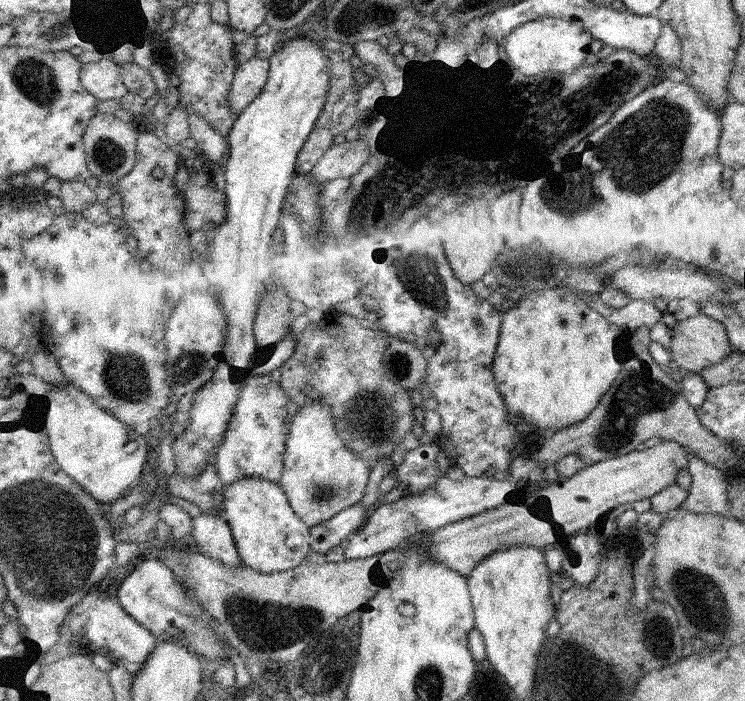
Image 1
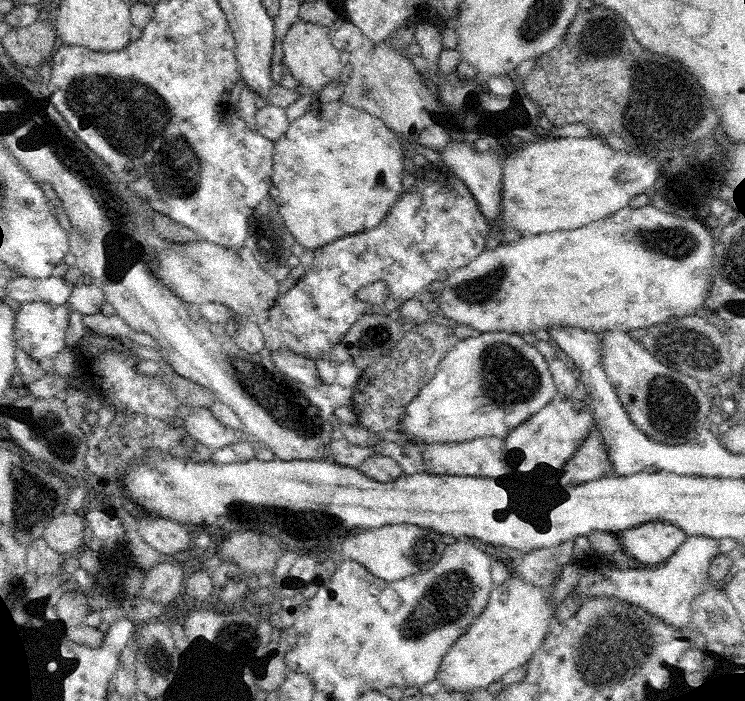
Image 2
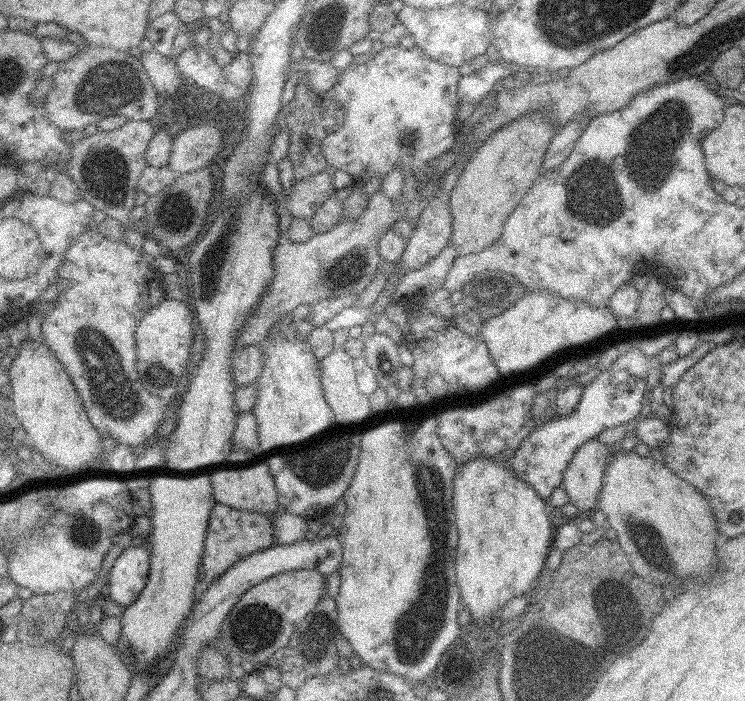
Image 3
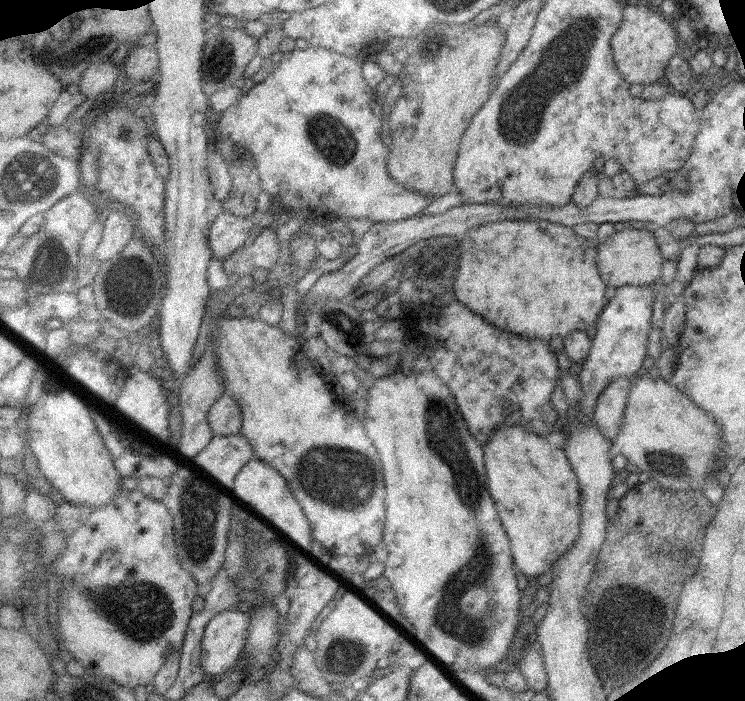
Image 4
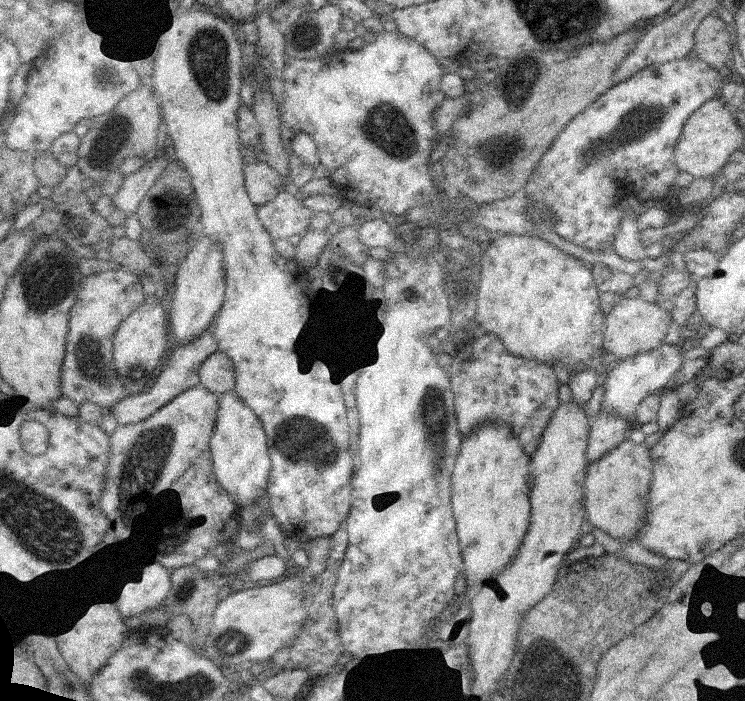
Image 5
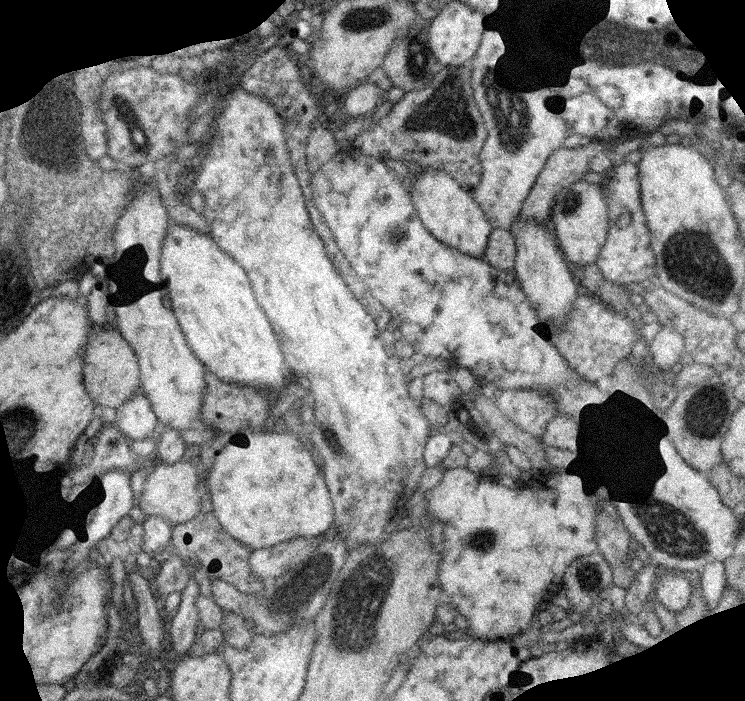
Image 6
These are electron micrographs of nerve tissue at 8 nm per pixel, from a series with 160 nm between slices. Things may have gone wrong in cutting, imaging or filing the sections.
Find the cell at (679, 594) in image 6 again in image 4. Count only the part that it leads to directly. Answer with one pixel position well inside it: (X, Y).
(143, 65)

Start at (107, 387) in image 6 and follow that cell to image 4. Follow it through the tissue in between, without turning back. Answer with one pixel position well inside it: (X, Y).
(666, 434)

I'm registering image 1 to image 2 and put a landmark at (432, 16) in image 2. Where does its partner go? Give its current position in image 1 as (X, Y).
(697, 468)

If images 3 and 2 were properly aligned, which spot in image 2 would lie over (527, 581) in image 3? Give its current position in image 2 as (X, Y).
(583, 152)

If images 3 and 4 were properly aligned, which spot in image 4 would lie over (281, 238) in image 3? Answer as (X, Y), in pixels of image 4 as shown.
(234, 275)

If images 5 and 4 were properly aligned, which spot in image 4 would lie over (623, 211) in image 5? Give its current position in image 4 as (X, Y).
(568, 148)

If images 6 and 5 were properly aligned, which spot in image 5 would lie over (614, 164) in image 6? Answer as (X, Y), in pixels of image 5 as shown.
(70, 391)

